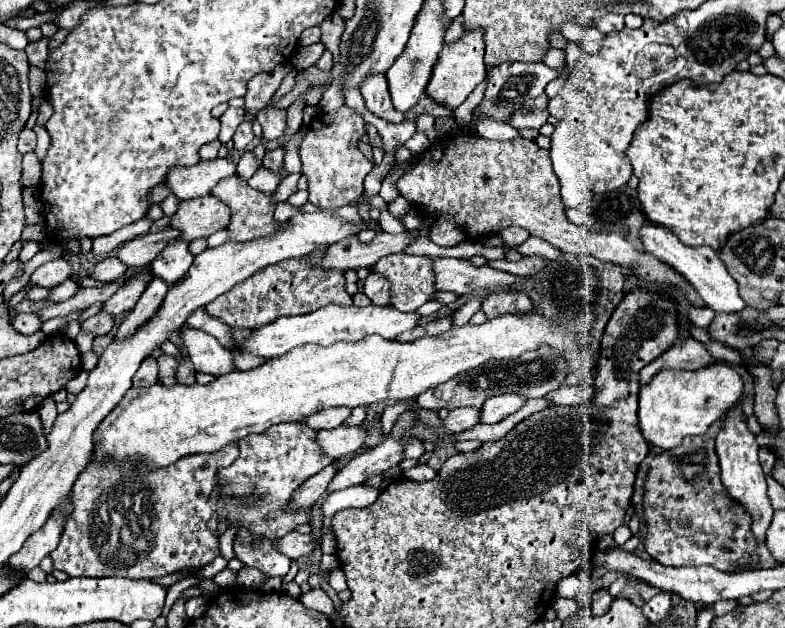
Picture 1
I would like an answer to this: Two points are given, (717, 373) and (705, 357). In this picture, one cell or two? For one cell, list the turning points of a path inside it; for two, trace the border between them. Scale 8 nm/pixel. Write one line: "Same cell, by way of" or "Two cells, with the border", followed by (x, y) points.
Two cells, with the border (642, 387), (650, 384), (651, 380), (663, 370), (700, 370), (715, 362)

